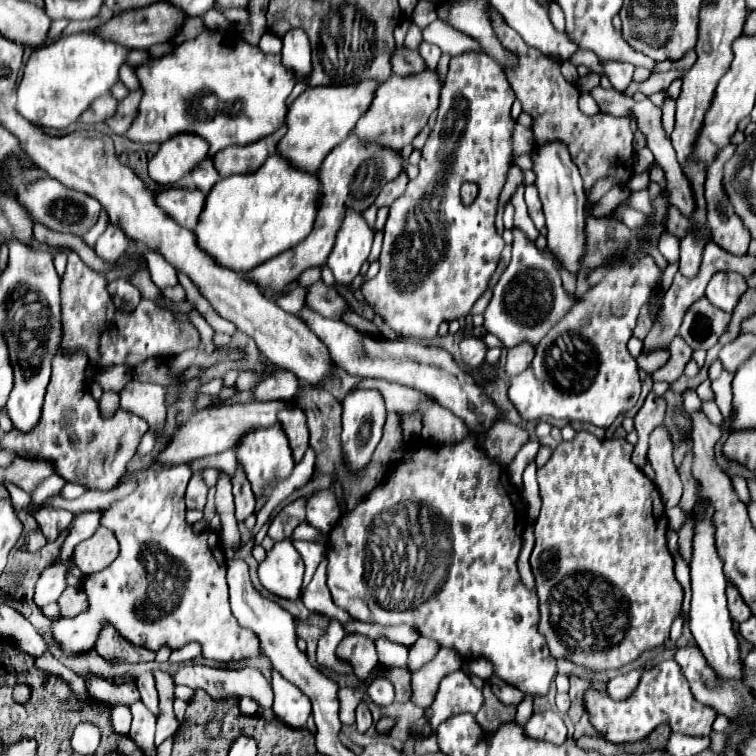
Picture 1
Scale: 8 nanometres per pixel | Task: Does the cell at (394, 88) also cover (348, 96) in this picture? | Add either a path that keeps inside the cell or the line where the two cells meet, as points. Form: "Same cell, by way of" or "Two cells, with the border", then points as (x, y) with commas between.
Two cells, with the border (353, 132), (359, 117), (371, 105), (375, 91), (380, 84)

